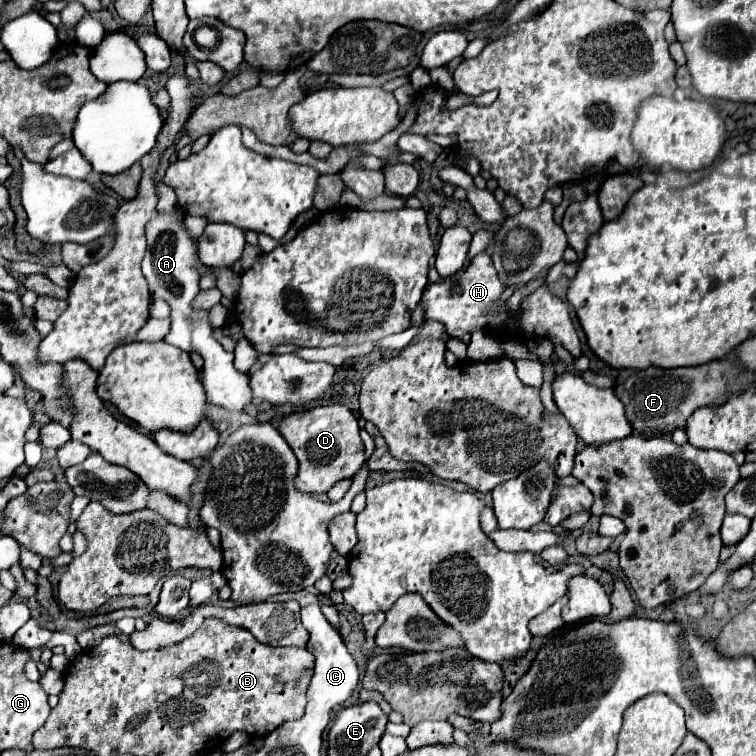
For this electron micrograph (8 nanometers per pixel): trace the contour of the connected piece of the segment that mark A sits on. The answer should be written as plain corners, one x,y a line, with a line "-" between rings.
174,208
172,212
156,212
156,216
146,226
146,240
148,248
142,260
142,274
150,286
150,294
154,298
160,298
168,302
170,306
170,318
172,328
170,334
164,338
164,342
192,354
200,354
204,358
204,388
208,394
210,404
218,404
226,410
242,410
252,400
248,374
242,374
234,368
234,356
230,352
224,352
224,348
218,344
218,340
212,336
212,326
208,322
208,312
194,308
194,298
200,292
200,274
196,270
198,250
196,240
184,226
184,214

